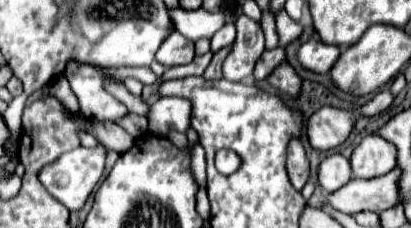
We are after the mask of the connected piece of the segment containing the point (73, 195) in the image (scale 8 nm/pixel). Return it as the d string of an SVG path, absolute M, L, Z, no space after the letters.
M99 144L95 150L77 148L71 152L61 154L55 162L47 164L38 174L38 179L51 196L55 197L69 212L77 212L85 206L85 202L94 190L103 174L105 164L105 148Z

